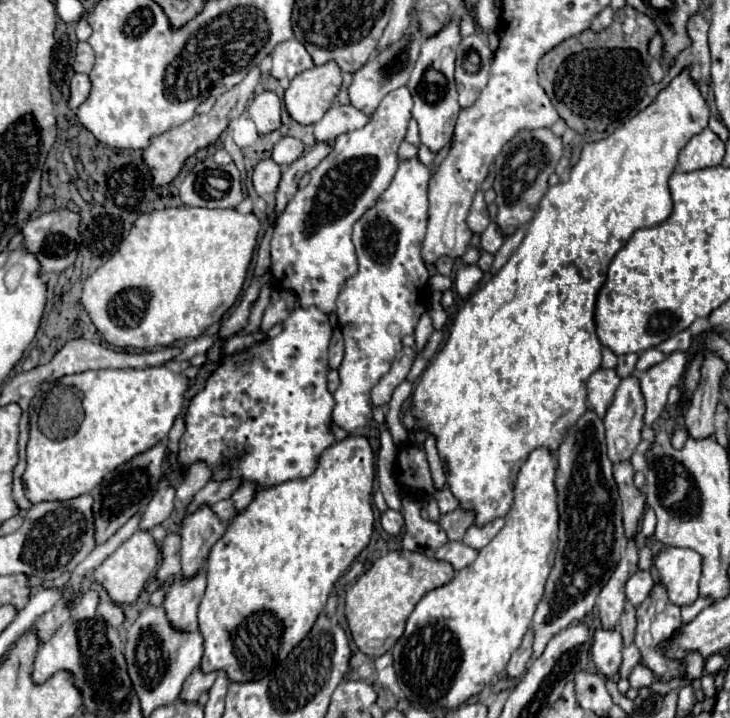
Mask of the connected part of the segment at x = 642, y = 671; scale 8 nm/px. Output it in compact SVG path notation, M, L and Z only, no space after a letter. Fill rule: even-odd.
M637 664L629 676L630 687L635 689L648 687L657 680L659 676L653 670L649 670L645 664Z

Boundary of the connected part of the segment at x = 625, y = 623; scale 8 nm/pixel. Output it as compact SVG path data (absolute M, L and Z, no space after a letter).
M625 602L625 610L619 620L619 630L623 636L623 644L629 646L635 636L635 606L631 602Z

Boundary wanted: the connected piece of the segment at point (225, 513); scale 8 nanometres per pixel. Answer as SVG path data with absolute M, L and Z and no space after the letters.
M227 498L227 500L221 500L219 504L213 504L213 512L215 512L223 522L229 522L229 520L235 516L233 500L231 500L231 498Z

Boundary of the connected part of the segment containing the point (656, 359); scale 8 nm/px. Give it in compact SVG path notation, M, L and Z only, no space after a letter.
M655 348L645 350L645 352L639 356L639 362L637 362L635 370L637 370L637 372L645 372L645 370L649 370L651 366L655 366L655 364L659 364L659 362L663 362L663 360L665 360L665 354L663 354L663 352L659 352L659 350L655 350Z

